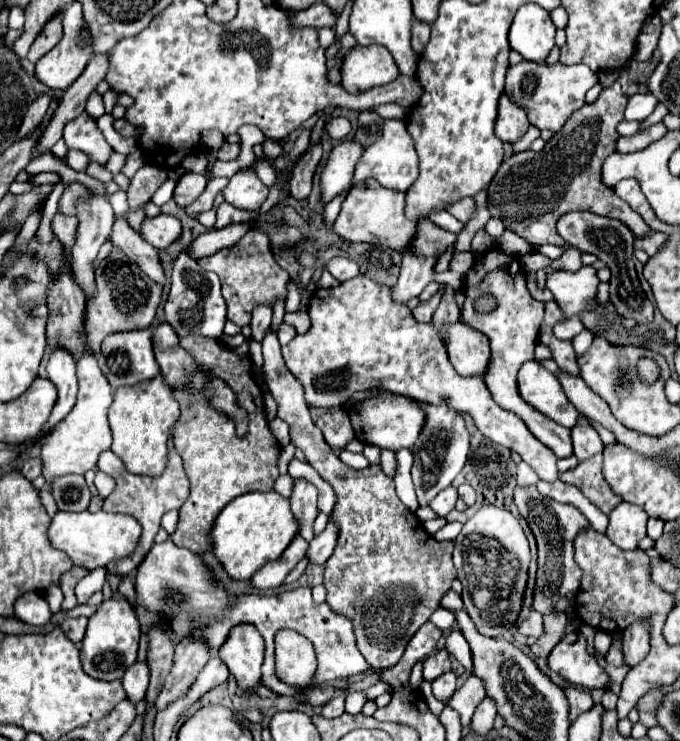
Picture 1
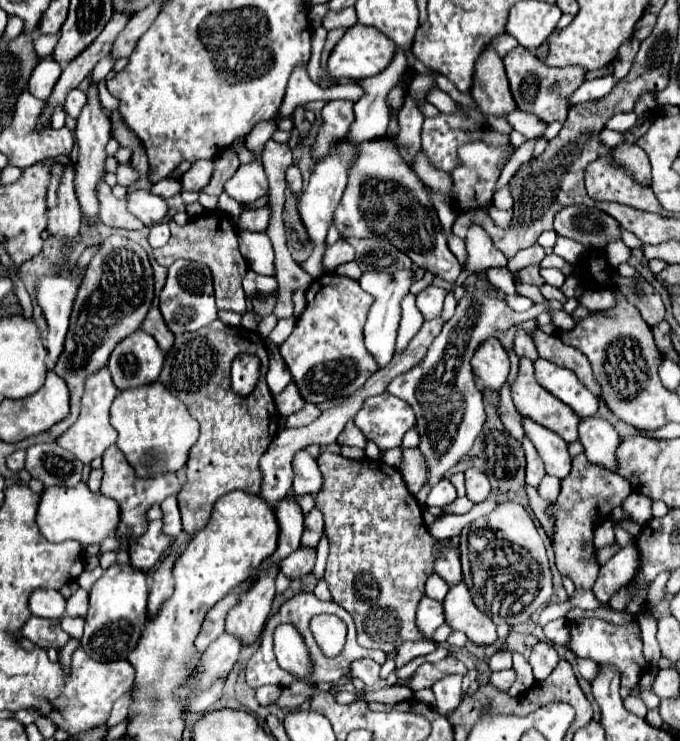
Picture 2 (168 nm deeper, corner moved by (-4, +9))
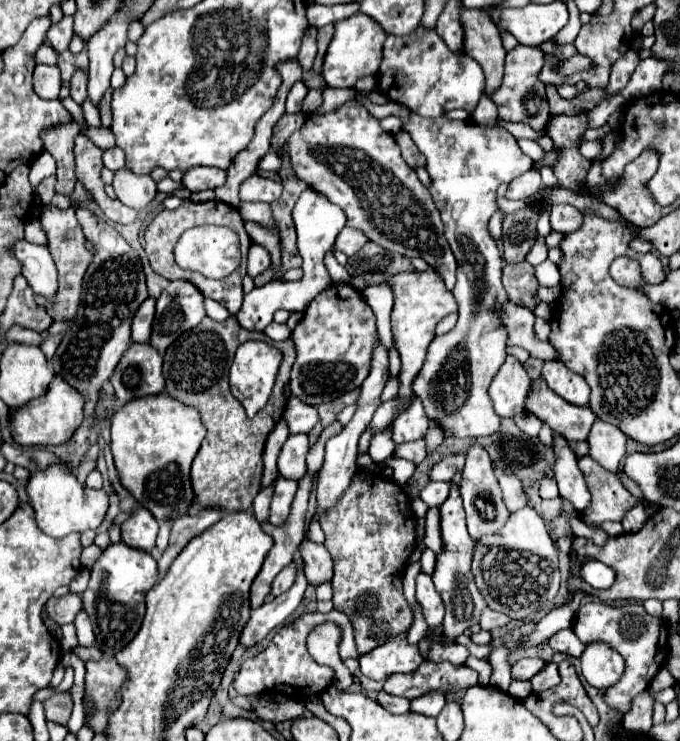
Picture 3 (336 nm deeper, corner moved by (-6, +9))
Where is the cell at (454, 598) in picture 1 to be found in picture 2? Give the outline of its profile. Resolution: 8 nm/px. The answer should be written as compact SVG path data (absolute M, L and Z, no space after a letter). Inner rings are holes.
M439 539L437 541L443 549L437 553L435 571L449 583L455 585L461 581L461 561L459 561L459 545L453 545L451 539Z

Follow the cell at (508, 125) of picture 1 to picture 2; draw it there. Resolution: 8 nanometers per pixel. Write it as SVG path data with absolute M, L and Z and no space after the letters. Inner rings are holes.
M489 45L489 49L481 53L481 59L477 59L471 97L477 101L479 109L489 115L505 117L515 109L503 59L495 53L493 45Z

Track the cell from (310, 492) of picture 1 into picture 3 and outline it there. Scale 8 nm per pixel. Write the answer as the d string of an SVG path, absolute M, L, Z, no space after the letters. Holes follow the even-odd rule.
M307 537L307 539L303 539L299 551L301 551L303 563L305 563L305 577L309 583L319 585L321 581L331 579L333 561L331 561L329 551L323 545L317 545Z

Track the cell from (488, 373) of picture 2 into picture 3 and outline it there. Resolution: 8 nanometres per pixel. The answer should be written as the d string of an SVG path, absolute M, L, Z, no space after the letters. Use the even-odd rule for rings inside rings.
M507 355L505 363L499 367L491 381L489 395L493 399L499 417L513 417L523 411L525 397L531 387L531 377L515 357Z

